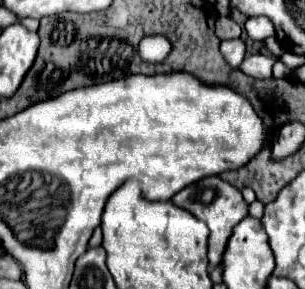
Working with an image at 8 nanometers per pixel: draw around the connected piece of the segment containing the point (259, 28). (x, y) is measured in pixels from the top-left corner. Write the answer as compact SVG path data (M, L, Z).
M266 16L248 18L246 24L244 24L244 30L248 32L248 36L252 40L264 40L264 38L268 38L268 36L274 34L274 26L272 26L272 22Z

